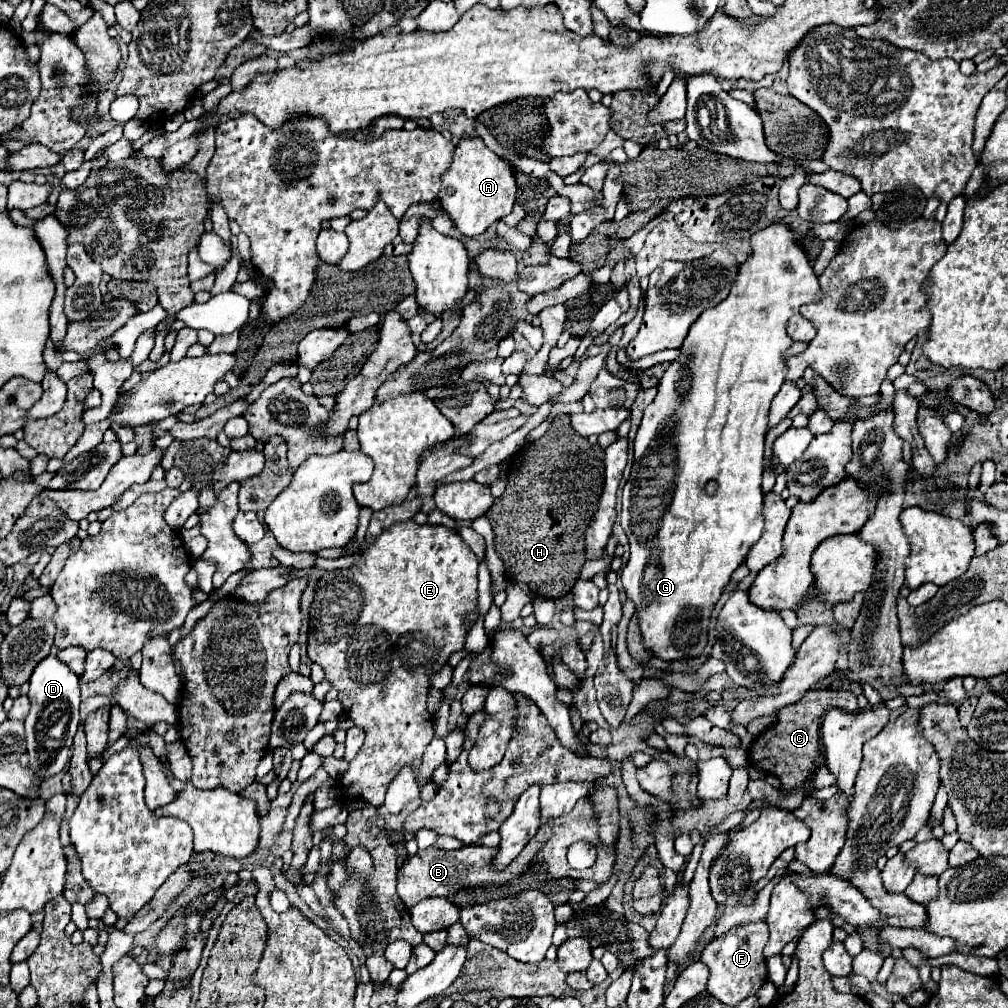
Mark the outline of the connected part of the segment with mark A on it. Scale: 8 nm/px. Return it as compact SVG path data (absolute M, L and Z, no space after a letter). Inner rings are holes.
M460 137L454 153L454 161L450 171L442 179L440 187L440 201L446 211L446 215L452 219L452 223L468 237L476 237L484 233L492 223L500 221L512 211L512 205L516 201L516 177L514 167L498 157L494 151L490 151L480 137Z

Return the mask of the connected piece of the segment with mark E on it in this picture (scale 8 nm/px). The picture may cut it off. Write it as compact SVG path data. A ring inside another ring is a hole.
M402 521L402 523L394 523L388 529L384 529L368 547L366 551L362 551L362 557L358 563L350 565L348 569L336 569L336 571L326 571L316 585L316 593L314 593L314 601L310 607L310 629L308 629L308 657L312 663L318 663L324 667L326 671L326 679L340 691L340 701L344 705L344 711L348 713L348 717L366 731L366 739L362 749L358 751L356 759L350 763L350 769L344 773L344 777L340 777L340 785L342 785L342 793L346 793L346 797L364 797L368 803L372 805L382 805L384 803L384 795L388 785L392 783L392 779L398 775L398 771L404 765L410 765L414 771L420 767L422 763L422 755L424 749L428 747L428 743L434 737L434 725L432 725L432 713L426 707L426 697L430 691L430 677L432 673L440 671L450 653L454 651L462 651L464 647L464 639L466 639L466 631L464 631L464 617L468 611L474 611L476 607L476 599L478 599L478 559L472 553L472 549L460 539L460 535L454 529L448 529L444 525L418 525L416 521Z

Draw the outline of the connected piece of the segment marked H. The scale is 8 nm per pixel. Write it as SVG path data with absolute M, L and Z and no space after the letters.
M568 415L556 417L542 439L538 439L534 445L522 447L510 461L506 491L502 493L502 497L496 499L494 507L486 513L496 533L494 547L500 559L504 561L506 579L510 583L526 583L534 597L558 599L560 595L568 593L580 577L580 569L586 561L582 551L584 531L594 515L602 487L604 451L600 449L600 445L590 445L586 437L578 435L570 425Z

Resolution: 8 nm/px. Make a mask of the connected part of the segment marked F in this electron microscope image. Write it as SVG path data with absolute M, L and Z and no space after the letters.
M764 921L752 923L748 927L734 927L720 939L712 939L704 951L700 961L710 967L710 981L708 981L708 993L714 995L722 1005L738 1005L742 999L756 995L758 989L768 979L766 969L766 957L764 957L764 945L768 943L768 927Z

